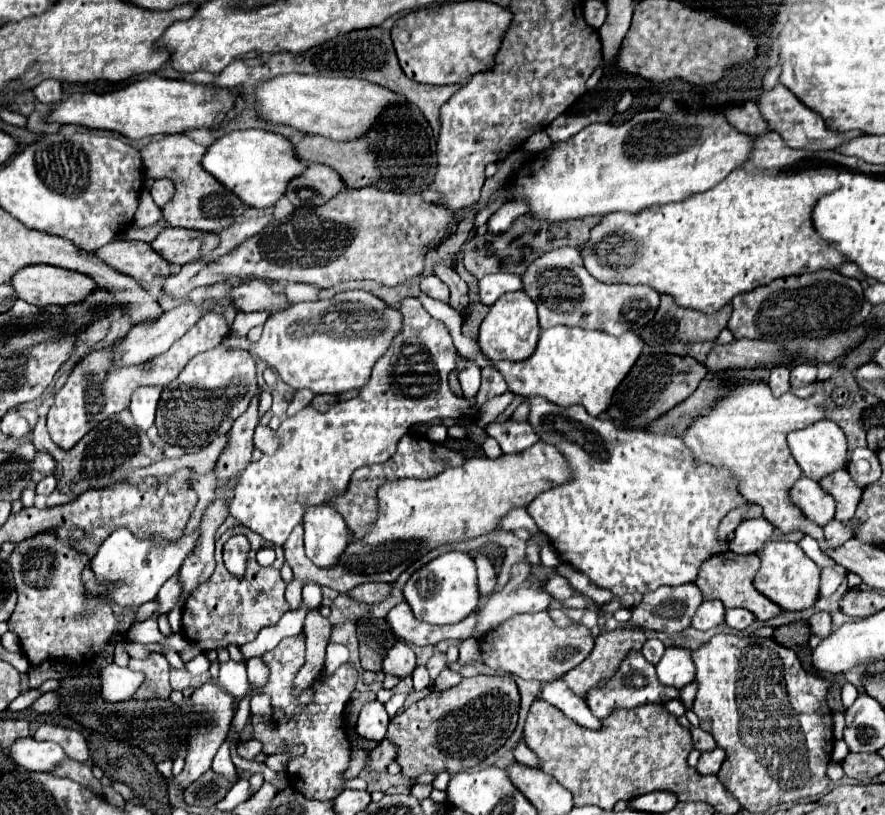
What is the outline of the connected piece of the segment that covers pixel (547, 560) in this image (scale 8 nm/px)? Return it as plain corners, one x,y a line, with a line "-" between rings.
542,544
540,550
540,561
544,566
553,569
561,564
561,560
559,560
559,556
557,556
557,552
555,552
555,548
553,548
551,544

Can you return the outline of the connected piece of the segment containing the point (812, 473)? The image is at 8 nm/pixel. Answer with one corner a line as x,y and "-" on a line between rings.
819,420
805,430
791,432
787,442
789,442
791,454
797,460
797,464
801,466
803,474
815,482
819,482
823,476
829,476
831,472
847,468
847,438
833,420

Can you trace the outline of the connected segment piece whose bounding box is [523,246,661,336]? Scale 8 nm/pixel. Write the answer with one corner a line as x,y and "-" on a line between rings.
559,248
537,258
523,274
523,290
533,298
539,308
541,328
551,328
557,324
579,326
587,330
601,330
619,336
627,330
639,332
647,326
657,308
661,294
649,286
629,286
629,284
603,284
595,280
583,266
581,248

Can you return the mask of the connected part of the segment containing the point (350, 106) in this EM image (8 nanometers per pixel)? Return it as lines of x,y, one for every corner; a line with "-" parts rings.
289,74
263,82
257,88
257,112
273,124
287,124
305,134
319,134
331,140
353,140
365,136
387,106
407,104
403,96
359,78
329,78

